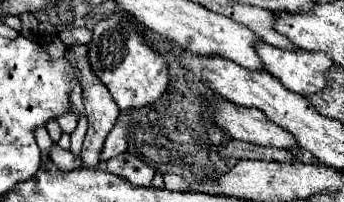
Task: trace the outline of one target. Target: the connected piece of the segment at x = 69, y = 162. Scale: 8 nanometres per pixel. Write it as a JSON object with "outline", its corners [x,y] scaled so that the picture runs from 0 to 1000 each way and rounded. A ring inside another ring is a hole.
{"outline":[[[157,713],[157,723],[151,723],[145,782],[151,782],[151,802],[169,822],[169,842],[180,842],[180,851],[203,851],[203,842],[221,842],[221,832],[233,832],[233,822],[238,822],[233,772],[215,772],[209,752],[180,743],[169,713]]]}

